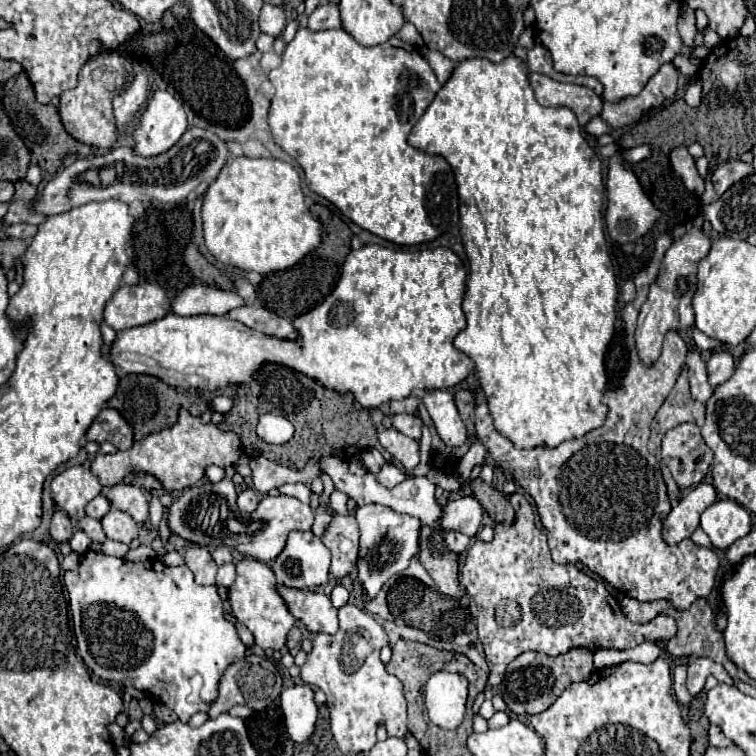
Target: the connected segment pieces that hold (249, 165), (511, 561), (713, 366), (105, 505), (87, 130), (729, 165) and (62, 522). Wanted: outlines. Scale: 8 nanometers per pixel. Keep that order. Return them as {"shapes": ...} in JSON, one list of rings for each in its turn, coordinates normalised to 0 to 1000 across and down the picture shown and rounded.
{"shapes":[[[[311,208],[306,216],[295,218],[287,237],[269,258],[266,287],[271,324],[287,345],[321,358],[340,358],[345,364],[372,358],[396,348],[425,319],[425,295],[411,287],[409,276],[401,269],[396,229],[385,216],[361,208]]],[[[679,652],[673,663],[684,681],[681,692],[676,697],[655,694],[655,710],[649,718],[639,718],[639,716],[626,718],[626,724],[620,724],[618,729],[615,747],[610,750],[610,758],[607,758],[610,776],[615,779],[618,787],[623,787],[631,795],[631,806],[634,806],[631,835],[647,877],[647,906],[660,906],[668,896],[671,880],[681,869],[687,869],[692,861],[716,861],[724,866],[739,866],[758,856],[774,856],[779,861],[832,858],[853,848],[874,851],[893,843],[896,829],[890,816],[872,813],[866,821],[858,821],[853,827],[835,824],[824,813],[816,792],[800,779],[795,769],[782,766],[758,745],[750,745],[750,747],[734,745],[724,724],[724,708],[708,694],[708,679],[697,657],[689,652]]],[[[959,462],[943,464],[940,475],[935,478],[935,491],[938,491],[938,507],[943,512],[959,507],[970,493],[970,472]]],[[[128,655],[118,668],[115,668],[115,681],[123,687],[134,687],[142,676],[147,673],[147,663],[139,655]]],[[[136,67],[123,73],[104,94],[102,115],[81,123],[78,128],[78,152],[89,176],[94,176],[107,189],[126,192],[131,197],[144,197],[152,189],[152,152],[147,131],[168,115],[173,99],[176,99],[173,81],[160,75],[157,70]]],[[[972,210],[972,213],[962,213],[962,216],[954,216],[946,229],[943,229],[943,247],[948,253],[948,258],[956,258],[964,247],[970,247],[972,242],[978,242],[980,237],[996,231],[996,221],[983,216],[980,210]]],[[[75,676],[70,681],[70,687],[67,687],[67,710],[70,710],[70,716],[86,718],[86,716],[94,713],[94,708],[97,708],[97,692],[94,692],[94,687],[86,679]]]]}

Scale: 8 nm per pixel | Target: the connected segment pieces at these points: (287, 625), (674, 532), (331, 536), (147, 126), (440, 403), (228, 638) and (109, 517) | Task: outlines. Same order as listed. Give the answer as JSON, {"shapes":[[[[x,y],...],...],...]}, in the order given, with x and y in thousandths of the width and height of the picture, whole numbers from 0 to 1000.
{"shapes":[[[[324,737],[313,745],[313,766],[303,776],[303,798],[306,813],[335,837],[337,853],[343,853],[345,858],[369,861],[377,853],[382,832],[390,827],[390,819],[380,808],[380,800],[374,800],[369,784],[364,784],[364,774],[364,761],[358,758],[358,750],[353,745]]],[[[925,639],[909,649],[909,655],[898,663],[896,671],[888,673],[882,687],[877,689],[877,713],[882,721],[896,721],[903,713],[914,710],[925,697],[927,679],[948,663],[948,652],[943,642]]],[[[438,679],[438,692],[425,708],[425,716],[438,729],[438,758],[446,766],[462,761],[475,726],[475,697],[470,684]]],[[[205,120],[184,157],[173,197],[184,208],[208,208],[224,200],[247,168],[242,139],[237,139],[221,120]]],[[[597,515],[562,517],[560,533],[586,586],[591,591],[610,591],[618,583],[618,567],[602,538],[602,520]]],[[[115,729],[110,737],[107,737],[107,745],[99,755],[86,755],[83,761],[83,769],[86,769],[86,776],[91,782],[91,806],[94,806],[94,813],[97,813],[97,835],[99,843],[102,843],[102,858],[112,874],[112,880],[131,896],[131,898],[139,898],[139,901],[152,901],[157,906],[165,906],[165,909],[179,909],[184,914],[192,914],[197,922],[213,927],[216,933],[221,933],[224,938],[229,938],[237,951],[242,956],[250,954],[250,948],[261,940],[274,940],[279,927],[284,927],[287,922],[287,903],[290,903],[290,896],[295,893],[295,888],[311,877],[311,874],[319,874],[327,864],[327,856],[319,851],[311,829],[306,824],[300,824],[295,819],[295,803],[292,803],[292,792],[287,787],[287,776],[269,776],[269,774],[261,774],[255,769],[255,758],[242,747],[242,750],[221,750],[216,747],[213,742],[205,739],[205,747],[179,747],[168,739],[155,739],[155,737],[144,737],[134,729]]],[[[147,673],[134,687],[134,694],[136,694],[136,702],[139,702],[142,713],[157,716],[157,718],[173,718],[184,705],[184,697],[179,694],[179,689],[157,673]]]]}

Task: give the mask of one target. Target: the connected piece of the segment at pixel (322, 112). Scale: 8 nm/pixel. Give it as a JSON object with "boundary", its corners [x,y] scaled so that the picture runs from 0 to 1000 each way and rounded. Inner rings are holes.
{"boundary":[[[398,36],[390,46],[390,52],[377,62],[374,67],[374,81],[369,89],[364,89],[356,97],[356,107],[364,115],[364,128],[358,131],[358,142],[356,142],[356,171],[358,179],[364,184],[364,189],[380,200],[385,208],[390,208],[396,213],[396,218],[403,226],[403,239],[409,245],[409,250],[425,261],[430,261],[433,266],[438,266],[459,290],[464,290],[470,298],[475,298],[478,303],[512,316],[522,324],[554,324],[554,321],[567,321],[573,316],[578,316],[586,308],[594,308],[599,300],[604,300],[607,295],[607,263],[604,263],[604,245],[602,237],[597,242],[597,221],[586,208],[573,208],[565,202],[557,202],[552,197],[546,197],[538,189],[538,179],[546,171],[546,165],[554,160],[554,155],[560,152],[560,147],[565,144],[565,139],[573,134],[575,123],[581,120],[581,110],[575,104],[575,99],[570,97],[570,89],[565,86],[565,81],[554,73],[554,67],[544,65],[538,57],[528,54],[525,49],[517,49],[512,57],[507,60],[496,60],[496,62],[480,62],[475,60],[462,44],[456,44],[454,38],[433,38],[433,41],[422,41],[422,44],[411,44],[406,36]]]}

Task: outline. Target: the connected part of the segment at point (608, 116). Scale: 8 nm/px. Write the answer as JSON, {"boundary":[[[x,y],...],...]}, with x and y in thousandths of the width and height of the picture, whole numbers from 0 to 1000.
{"boundary":[[[861,104],[845,128],[832,128],[813,139],[800,136],[795,157],[803,160],[811,171],[821,171],[821,168],[832,168],[832,165],[843,163],[853,152],[853,147],[866,144],[864,131],[869,128],[869,123],[864,120],[864,107],[869,107],[869,104]]]}

